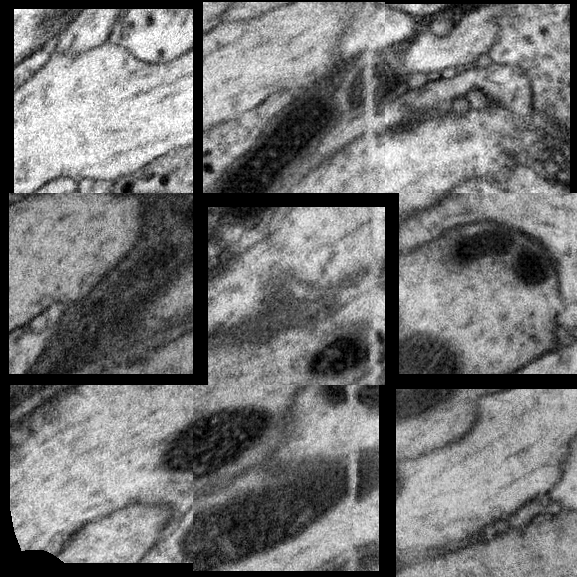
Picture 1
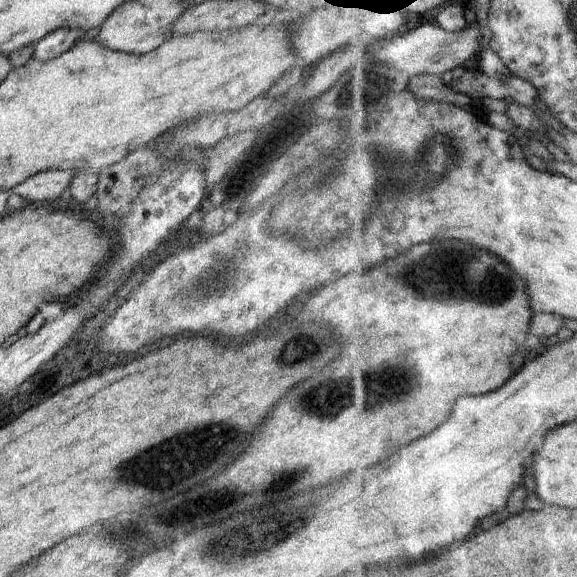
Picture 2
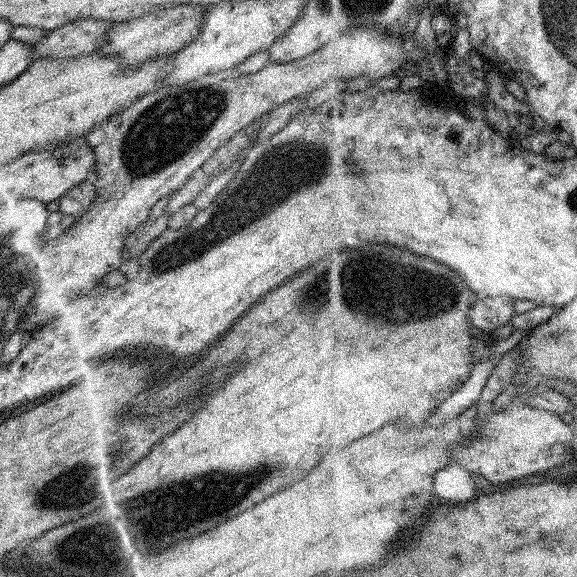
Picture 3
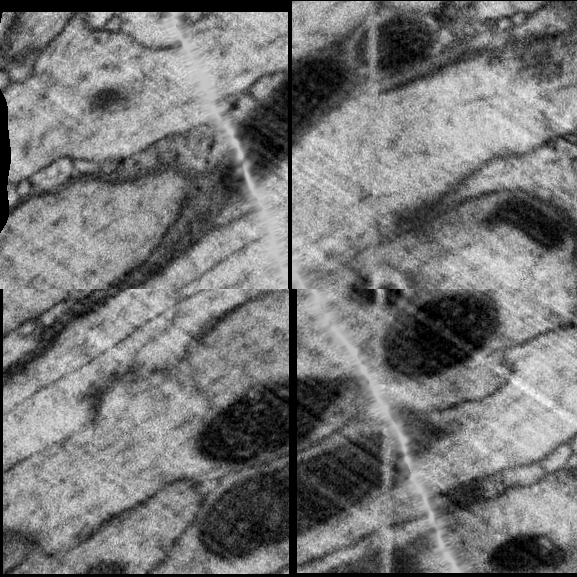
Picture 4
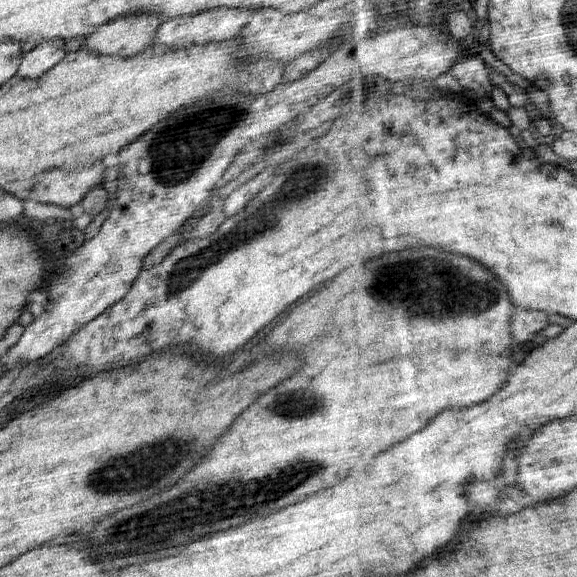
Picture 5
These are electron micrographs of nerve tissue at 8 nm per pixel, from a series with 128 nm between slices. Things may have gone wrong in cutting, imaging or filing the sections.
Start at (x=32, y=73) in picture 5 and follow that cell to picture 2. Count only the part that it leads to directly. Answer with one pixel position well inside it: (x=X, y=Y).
(x=58, y=42)

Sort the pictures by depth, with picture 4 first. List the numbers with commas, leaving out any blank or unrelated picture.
4, 1, 2, 5, 3

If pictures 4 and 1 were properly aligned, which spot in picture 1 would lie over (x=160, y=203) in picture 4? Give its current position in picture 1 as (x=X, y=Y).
(x=151, y=200)

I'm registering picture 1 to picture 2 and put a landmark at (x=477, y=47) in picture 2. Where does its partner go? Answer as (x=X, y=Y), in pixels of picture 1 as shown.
(x=470, y=50)

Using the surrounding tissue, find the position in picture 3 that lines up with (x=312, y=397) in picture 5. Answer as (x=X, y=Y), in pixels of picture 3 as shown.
(x=288, y=387)

